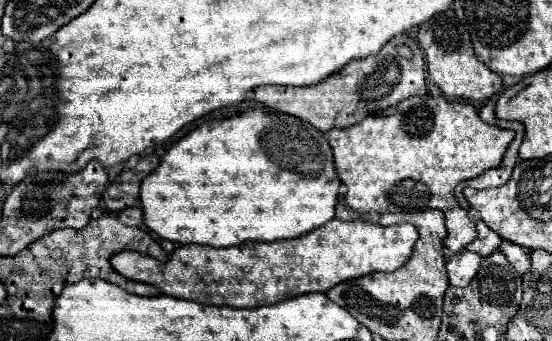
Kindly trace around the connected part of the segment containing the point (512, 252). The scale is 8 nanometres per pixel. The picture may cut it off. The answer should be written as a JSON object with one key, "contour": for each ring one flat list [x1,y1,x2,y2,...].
{"contour":[[501,241,499,251,503,251,503,255,507,257,507,261,517,269,517,273,525,273,529,271,529,251,511,243,511,241]]}

